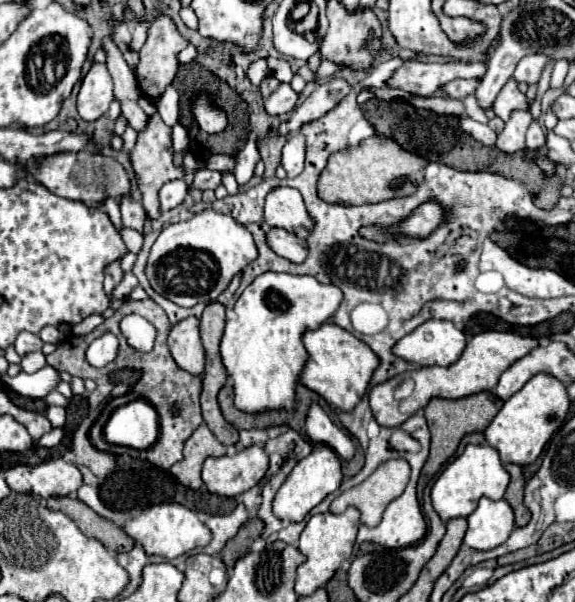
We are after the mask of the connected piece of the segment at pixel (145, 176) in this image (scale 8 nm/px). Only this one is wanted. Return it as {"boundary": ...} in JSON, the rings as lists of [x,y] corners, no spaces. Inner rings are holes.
{"boundary":[[[153,115],[153,117],[149,117],[147,129],[143,133],[139,133],[137,145],[135,145],[133,153],[131,153],[131,163],[133,163],[133,169],[135,169],[135,173],[139,177],[139,189],[141,189],[141,197],[143,197],[143,209],[145,209],[145,213],[147,213],[149,219],[159,219],[161,217],[159,189],[163,187],[163,183],[183,177],[183,169],[173,165],[173,155],[167,149],[169,137],[171,137],[171,129],[163,123],[163,119],[159,115]]]}

